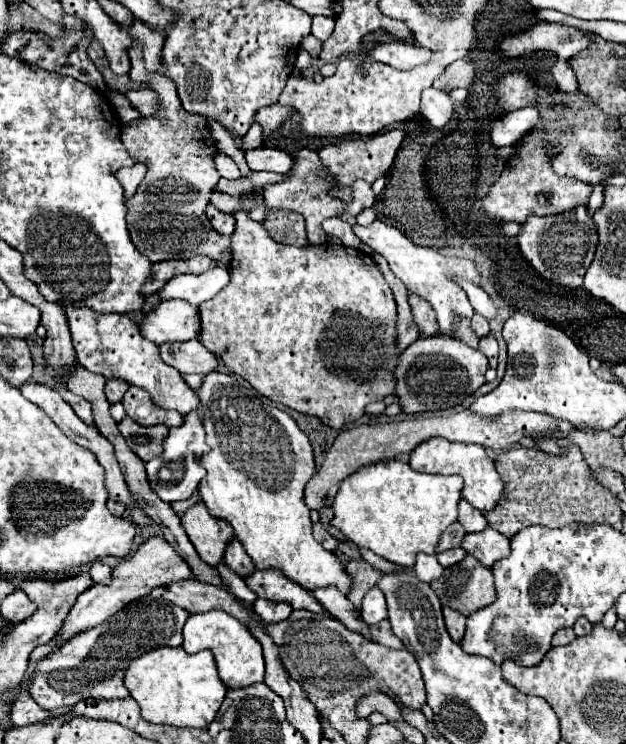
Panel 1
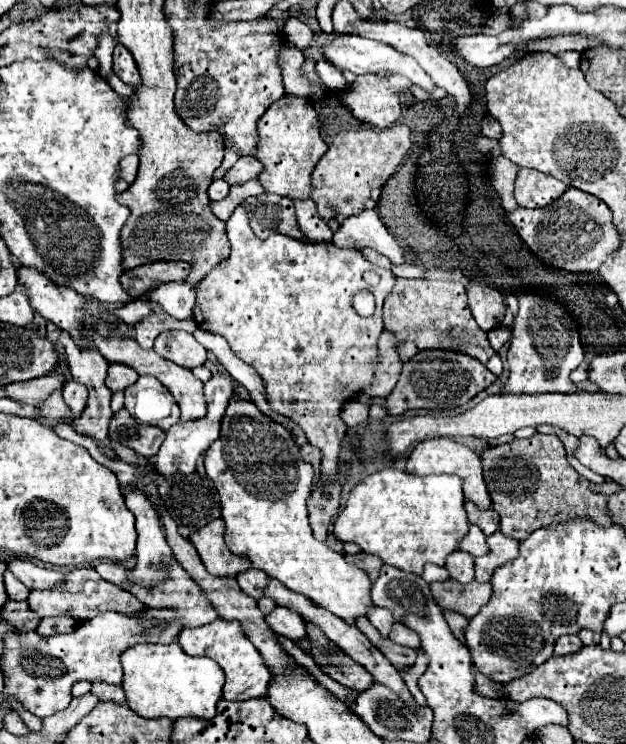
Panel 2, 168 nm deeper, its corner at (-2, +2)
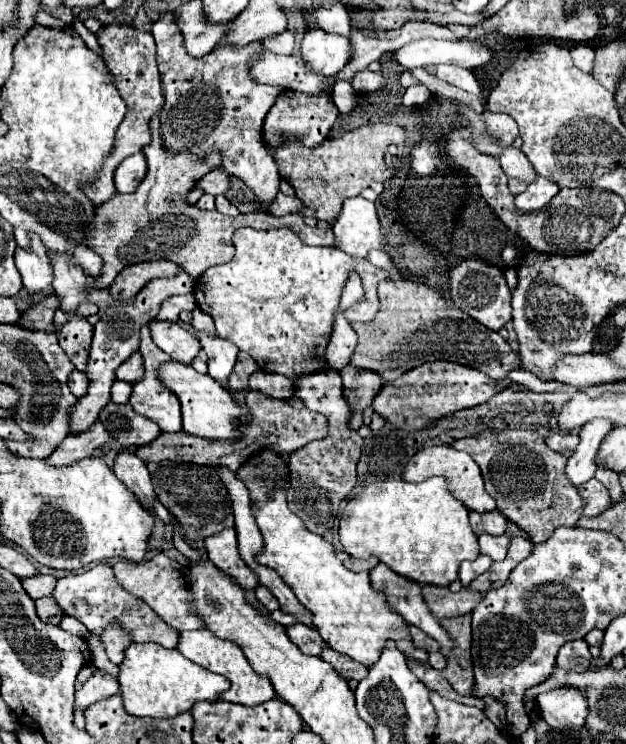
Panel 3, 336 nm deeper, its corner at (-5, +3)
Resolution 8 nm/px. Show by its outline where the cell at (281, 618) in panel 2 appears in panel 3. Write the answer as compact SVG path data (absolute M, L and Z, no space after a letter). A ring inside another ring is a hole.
M292 625L288 627L288 637L298 645L298 649L304 653L304 655L320 655L322 649L326 647L326 641L316 633L316 629L308 627L308 625Z

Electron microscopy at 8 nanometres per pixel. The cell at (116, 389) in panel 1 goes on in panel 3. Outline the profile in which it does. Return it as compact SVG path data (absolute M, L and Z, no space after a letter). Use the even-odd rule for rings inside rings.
M136 351L132 357L128 357L118 369L116 369L116 379L118 381L126 381L130 385L134 385L136 381L140 381L140 377L144 375L144 365L142 365L142 355Z

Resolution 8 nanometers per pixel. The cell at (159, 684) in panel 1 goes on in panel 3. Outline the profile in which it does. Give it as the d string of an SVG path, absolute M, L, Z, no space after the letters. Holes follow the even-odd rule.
M132 643L118 669L124 709L134 717L176 717L178 713L190 711L196 701L216 701L218 693L230 687L226 677L184 659L178 649L166 649L158 643Z

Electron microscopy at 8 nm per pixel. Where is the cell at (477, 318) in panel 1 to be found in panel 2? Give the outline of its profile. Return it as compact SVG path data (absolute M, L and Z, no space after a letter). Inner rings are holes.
M467 282L467 296L469 296L469 308L473 318L477 320L479 328L489 332L491 328L501 326L501 320L505 316L505 300L503 296L481 282Z

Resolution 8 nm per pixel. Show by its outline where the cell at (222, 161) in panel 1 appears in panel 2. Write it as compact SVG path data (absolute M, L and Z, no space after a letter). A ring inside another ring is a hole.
M241 202L235 212L231 214L229 222L227 222L227 236L229 236L229 242L231 242L231 256L221 262L219 266L213 268L213 272L209 276L205 276L199 284L197 284L197 304L195 304L195 310L193 310L193 318L195 322L199 324L201 330L207 330L207 332L213 332L213 334L219 334L223 336L231 350L235 352L237 358L241 358L243 362L251 364L257 374L263 378L265 382L265 398L267 398L267 404L273 412L277 414L283 414L287 418L291 418L293 422L297 422L305 432L307 432L307 438L309 438L309 444L319 448L323 452L323 460L321 460L321 478L323 482L333 482L335 474L337 474L337 454L339 454L339 442L341 438L345 436L347 432L347 424L341 420L341 408L347 400L355 398L357 394L365 392L369 386L371 386L371 380L375 376L375 366L377 366L377 356L379 356L379 350L377 350L377 340L383 332L383 314L381 314L381 308L383 308L383 300L389 296L389 292L393 290L393 282L395 282L395 276L389 272L389 270L383 270L371 262L367 262L359 250L351 250L351 248L339 248L335 246L333 242L301 242L301 240L295 240L295 238L289 238L289 236L281 236L281 234L273 234L265 240L257 238L249 226L249 216L247 216L247 210L245 210L245 202ZM365 272L375 272L381 280L379 284L371 286L367 280L365 280ZM359 290L369 290L373 296L375 296L375 302L377 302L377 308L375 308L375 314L369 316L369 318L363 318L355 312L353 308L353 296L359 292Z

